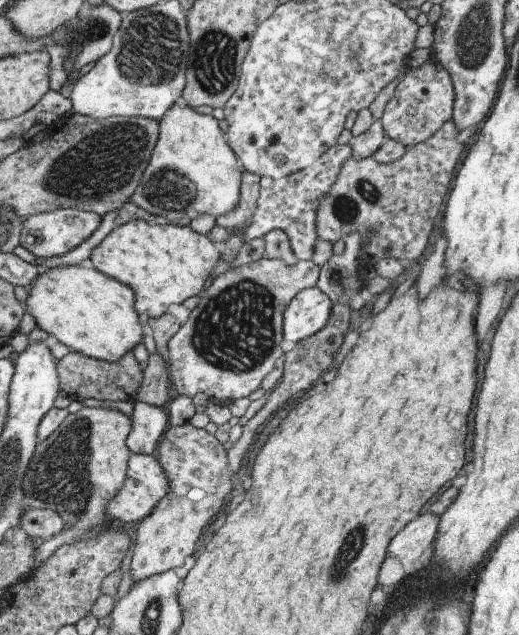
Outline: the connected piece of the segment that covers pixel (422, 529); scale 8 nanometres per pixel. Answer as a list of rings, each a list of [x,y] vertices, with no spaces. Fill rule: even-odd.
[[[424,513],[402,529],[388,545],[386,557],[396,559],[406,575],[414,575],[422,567],[424,555],[432,553],[432,541],[438,529],[438,517]],[[420,563],[420,565],[418,565]]]

